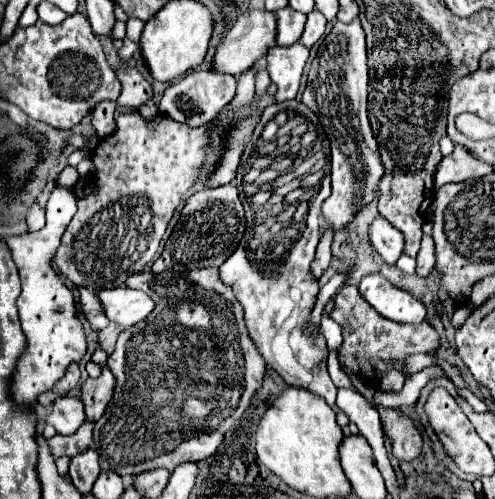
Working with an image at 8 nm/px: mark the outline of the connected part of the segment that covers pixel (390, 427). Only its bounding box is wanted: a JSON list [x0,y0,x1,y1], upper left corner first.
[378,408,422,460]

